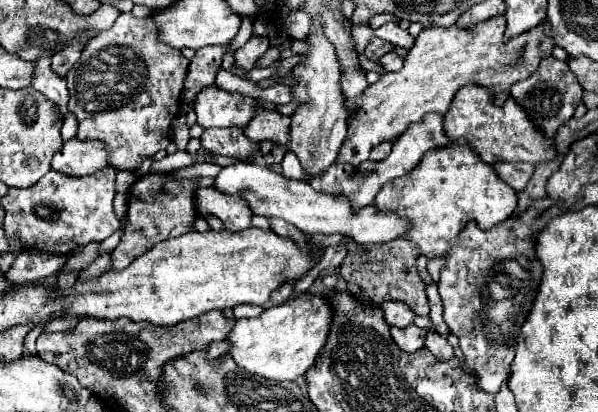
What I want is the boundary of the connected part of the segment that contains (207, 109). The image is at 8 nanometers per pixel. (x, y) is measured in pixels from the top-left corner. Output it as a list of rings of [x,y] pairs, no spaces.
[[[214,85],[204,87],[194,101],[198,125],[210,127],[246,127],[254,117],[254,99],[226,93]]]

